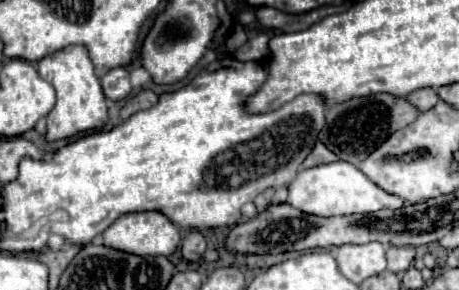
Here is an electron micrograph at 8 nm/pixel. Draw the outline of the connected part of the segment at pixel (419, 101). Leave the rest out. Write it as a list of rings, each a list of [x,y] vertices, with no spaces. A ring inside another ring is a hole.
[[[417,89],[415,93],[407,95],[407,101],[413,107],[417,107],[417,111],[423,113],[423,111],[429,111],[439,101],[439,97],[437,97],[437,93],[433,89]]]

